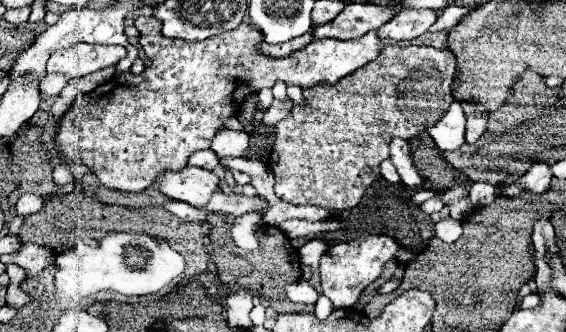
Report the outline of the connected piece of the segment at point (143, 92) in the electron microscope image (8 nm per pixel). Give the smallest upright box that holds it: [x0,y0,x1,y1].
[57,16,383,192]

